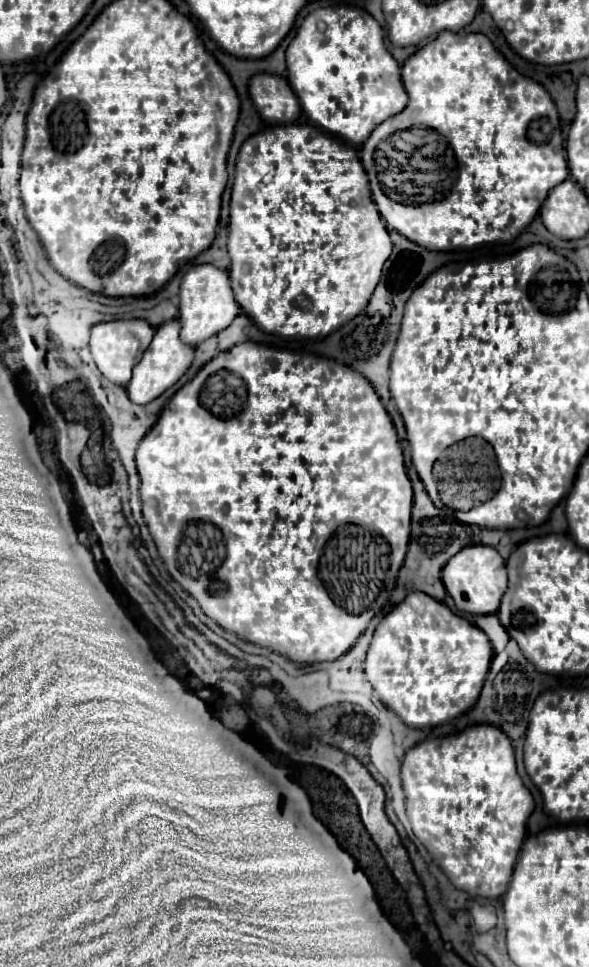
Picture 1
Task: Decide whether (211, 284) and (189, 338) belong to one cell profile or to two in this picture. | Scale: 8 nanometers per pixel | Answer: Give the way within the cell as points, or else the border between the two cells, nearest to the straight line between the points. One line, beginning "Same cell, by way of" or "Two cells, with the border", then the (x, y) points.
Same cell, by way of (205, 319)

